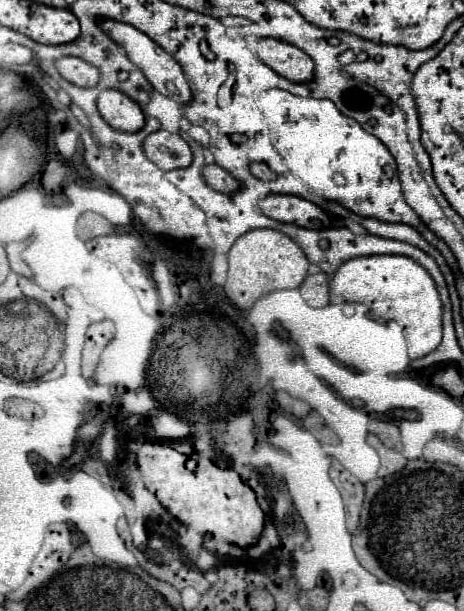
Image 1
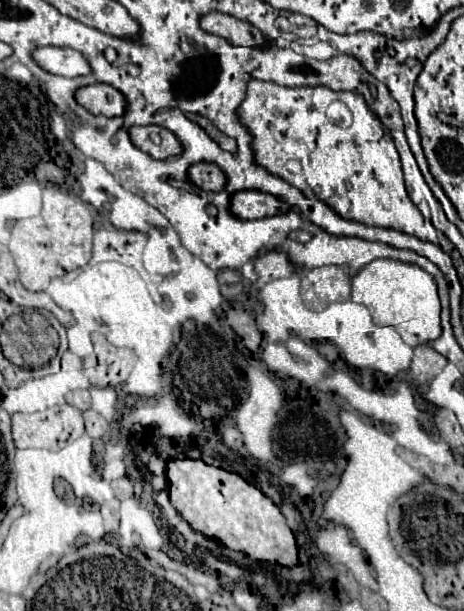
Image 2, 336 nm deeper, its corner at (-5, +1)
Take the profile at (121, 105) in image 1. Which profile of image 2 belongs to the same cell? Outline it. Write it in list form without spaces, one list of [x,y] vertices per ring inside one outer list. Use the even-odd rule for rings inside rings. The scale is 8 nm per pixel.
[[[94,83],[76,89],[74,99],[92,115],[106,115],[106,117],[120,117],[126,111],[124,95],[106,83]]]

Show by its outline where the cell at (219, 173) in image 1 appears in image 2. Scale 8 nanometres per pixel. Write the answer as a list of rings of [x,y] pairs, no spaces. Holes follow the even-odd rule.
[[[194,163],[188,169],[188,177],[190,181],[204,189],[204,191],[222,191],[226,187],[226,177],[222,173],[222,169],[214,163]]]

